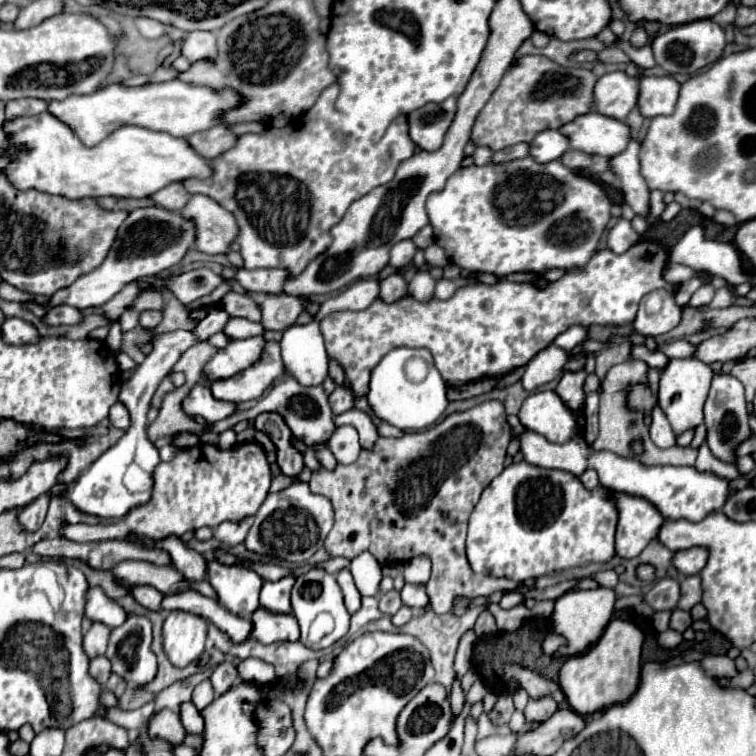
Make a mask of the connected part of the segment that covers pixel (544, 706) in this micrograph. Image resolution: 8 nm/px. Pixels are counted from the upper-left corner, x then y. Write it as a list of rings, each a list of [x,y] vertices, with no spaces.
[[[552,696],[540,699],[530,699],[525,710],[524,716],[528,723],[543,723],[558,710],[558,704]]]

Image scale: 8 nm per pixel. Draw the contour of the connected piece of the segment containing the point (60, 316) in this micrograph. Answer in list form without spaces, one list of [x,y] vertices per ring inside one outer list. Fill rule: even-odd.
[[[56,306],[56,308],[50,308],[46,318],[44,318],[46,324],[50,326],[58,326],[58,324],[80,324],[82,322],[82,312],[78,308],[72,308],[72,306]]]

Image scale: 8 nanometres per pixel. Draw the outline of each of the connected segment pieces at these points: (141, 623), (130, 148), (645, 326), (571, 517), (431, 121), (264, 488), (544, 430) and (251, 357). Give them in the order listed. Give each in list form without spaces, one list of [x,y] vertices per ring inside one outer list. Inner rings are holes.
[[[128,614],[122,626],[110,630],[110,640],[108,640],[108,650],[106,658],[112,662],[112,672],[122,676],[128,684],[134,684],[136,688],[146,686],[148,682],[154,680],[158,664],[156,664],[156,654],[152,652],[152,624],[144,616]]]
[[[50,112],[4,120],[2,132],[16,148],[8,166],[4,168],[4,174],[18,190],[36,188],[40,192],[58,194],[72,200],[100,196],[144,198],[172,182],[212,174],[208,160],[196,156],[184,138],[174,138],[166,132],[154,132],[142,126],[122,126],[92,148],[84,146],[70,126],[60,122]]]
[[[656,290],[642,298],[632,330],[642,336],[660,336],[676,328],[680,324],[680,316],[682,310],[676,306],[674,298],[664,290]]]
[[[518,462],[518,464],[510,464],[508,468],[504,468],[504,472],[500,476],[496,476],[490,486],[482,492],[478,506],[474,508],[474,512],[470,514],[468,520],[468,536],[466,536],[466,554],[468,554],[468,562],[472,566],[472,570],[476,574],[484,574],[484,576],[496,576],[496,578],[510,578],[516,582],[528,582],[532,578],[538,576],[546,576],[546,574],[560,574],[564,570],[574,570],[578,566],[586,566],[592,562],[608,562],[614,558],[616,550],[614,550],[614,532],[616,532],[616,524],[618,524],[618,510],[614,504],[614,498],[610,496],[610,490],[604,486],[596,486],[592,490],[584,488],[584,484],[580,482],[578,476],[564,472],[564,470],[544,470],[538,466],[532,466],[528,462]]]
[[[444,100],[444,104],[426,104],[424,108],[410,112],[406,116],[410,140],[422,150],[438,150],[454,114],[456,100]]]
[[[242,442],[232,446],[230,450],[220,450],[218,446],[212,444],[198,444],[192,448],[180,448],[176,456],[168,462],[160,462],[154,468],[154,490],[150,502],[136,506],[128,510],[128,514],[114,522],[114,524],[66,524],[60,528],[60,536],[66,536],[68,540],[76,542],[92,542],[92,540],[114,540],[114,538],[148,538],[148,540],[162,540],[166,536],[182,536],[188,530],[198,530],[198,528],[216,528],[222,522],[242,522],[250,516],[256,514],[260,504],[264,502],[268,490],[272,484],[272,472],[270,472],[270,462],[266,458],[264,448],[256,442]]]
[[[556,392],[530,394],[518,412],[524,428],[544,436],[548,442],[564,442],[576,432],[576,416]]]
[[[262,336],[228,342],[228,346],[218,350],[212,356],[212,360],[204,366],[206,382],[228,380],[234,374],[238,374],[238,370],[246,370],[248,366],[252,366],[260,358],[260,352],[264,350],[264,344],[266,342],[264,342]]]

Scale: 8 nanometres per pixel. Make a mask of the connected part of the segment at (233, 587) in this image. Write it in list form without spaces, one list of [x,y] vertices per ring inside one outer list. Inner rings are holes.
[[[210,562],[210,568],[212,568],[210,584],[218,594],[218,602],[236,616],[242,618],[252,616],[252,612],[260,606],[258,594],[264,580],[260,580],[260,576],[256,576],[254,570],[240,564],[226,566]]]

